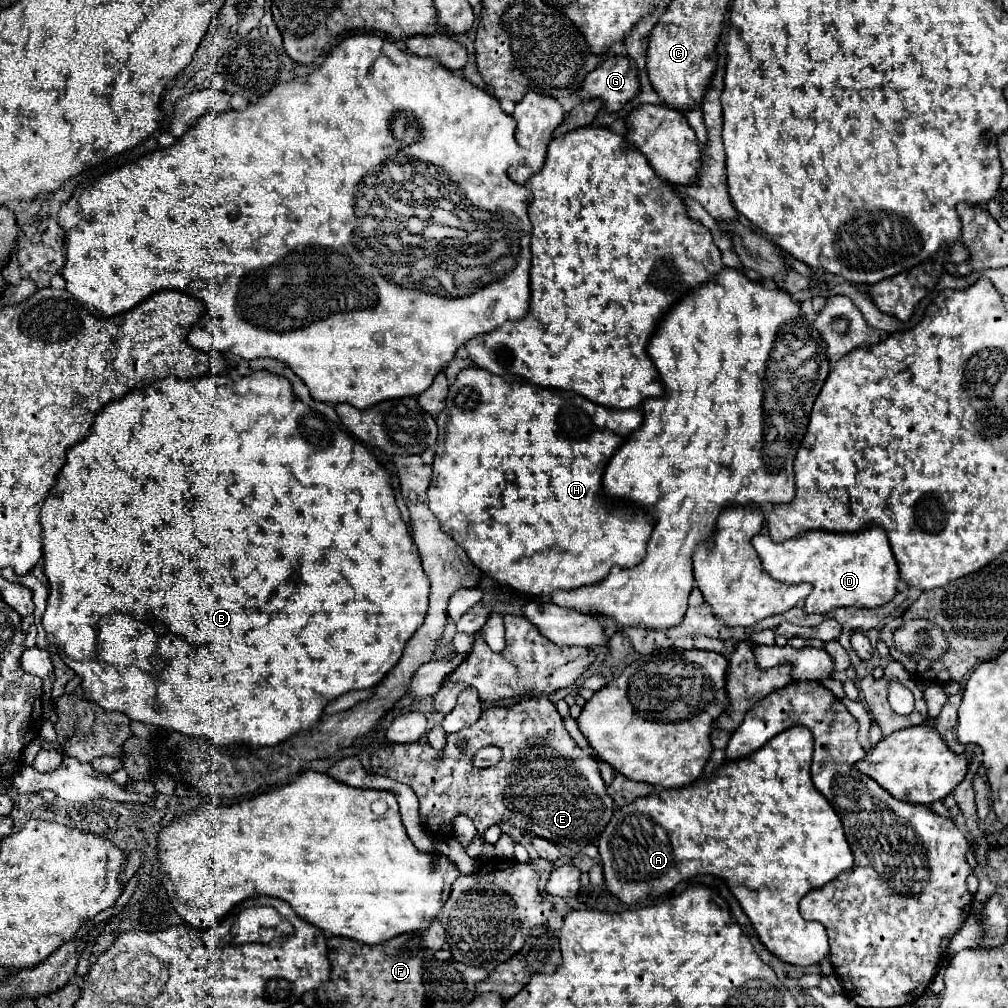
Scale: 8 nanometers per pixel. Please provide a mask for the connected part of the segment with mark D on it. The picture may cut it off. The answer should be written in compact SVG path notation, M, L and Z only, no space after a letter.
M873 525L861 533L827 533L827 531L809 531L799 535L797 539L789 539L783 543L773 543L769 535L755 535L753 547L763 563L763 569L777 581L785 583L801 583L807 581L813 585L811 595L807 597L807 613L829 613L837 607L879 607L889 603L897 593L899 571L897 563L887 539L887 533Z

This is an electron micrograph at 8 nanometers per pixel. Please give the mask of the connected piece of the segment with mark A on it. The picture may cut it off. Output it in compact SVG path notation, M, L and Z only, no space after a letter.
M795 725L791 729L785 729L781 735L775 735L769 743L765 743L765 747L757 749L753 755L745 757L745 759L737 759L737 761L725 761L721 763L721 767L715 771L715 777L711 779L699 779L693 785L681 787L681 789L663 789L661 793L653 793L649 797L641 797L635 803L629 803L621 809L615 811L613 819L607 823L605 831L601 833L603 837L599 839L599 853L601 853L601 863L603 863L603 875L605 875L605 883L607 889L617 895L623 903L639 903L645 901L649 897L657 897L657 895L665 895L669 893L679 881L687 881L693 875L715 875L721 879L729 881L729 889L731 893L737 897L739 905L743 907L745 915L751 919L761 943L773 953L777 955L781 961L793 963L793 965L817 965L821 959L825 959L829 955L829 941L827 941L827 931L825 927L821 927L821 923L817 921L805 921L799 913L799 901L801 897L805 897L809 891L823 887L825 883L837 879L841 873L849 871L853 867L853 855L849 849L849 843L845 839L843 833L843 825L841 819L837 817L837 813L833 811L833 807L829 805L829 801L815 789L813 781L811 781L811 753L813 753L813 737L811 731L803 725Z

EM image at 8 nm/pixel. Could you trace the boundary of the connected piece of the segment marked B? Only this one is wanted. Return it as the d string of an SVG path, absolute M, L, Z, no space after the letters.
M255 371L251 375L241 377L239 381L233 381L225 375L215 375L215 377L206 375L205 377L197 377L197 379L165 377L157 383L151 383L151 385L143 387L143 389L133 389L113 403L107 403L97 413L91 435L67 451L65 465L55 475L55 485L51 487L51 491L45 497L43 511L40 514L40 523L43 527L43 531L41 531L43 571L49 579L49 597L47 597L47 609L45 609L45 615L43 615L43 629L47 633L47 643L57 645L57 653L63 659L63 663L67 667L71 667L81 677L81 687L85 691L85 697L89 701L97 703L105 711L121 711L129 719L135 719L135 721L141 721L141 723L151 723L151 725L157 725L157 727L173 729L181 735L195 737L195 739L203 737L203 739L211 741L213 745L223 747L231 753L237 753L243 747L247 747L247 749L271 747L271 745L277 745L281 741L291 739L293 735L297 735L301 731L315 729L321 721L323 709L333 699L337 699L339 695L343 695L347 691L375 687L379 681L383 681L383 677L401 659L407 641L423 625L427 605L429 605L429 579L423 573L419 551L417 551L417 547L415 547L415 543L413 543L413 539L407 531L407 525L403 523L403 519L399 515L399 509L395 505L395 495L393 495L387 471L379 465L375 455L371 455L365 445L357 443L355 439L349 439L349 435L343 433L337 425L333 425L333 421L315 413L311 407L307 407L305 403L295 399L291 383L285 377L271 375L267 371Z

